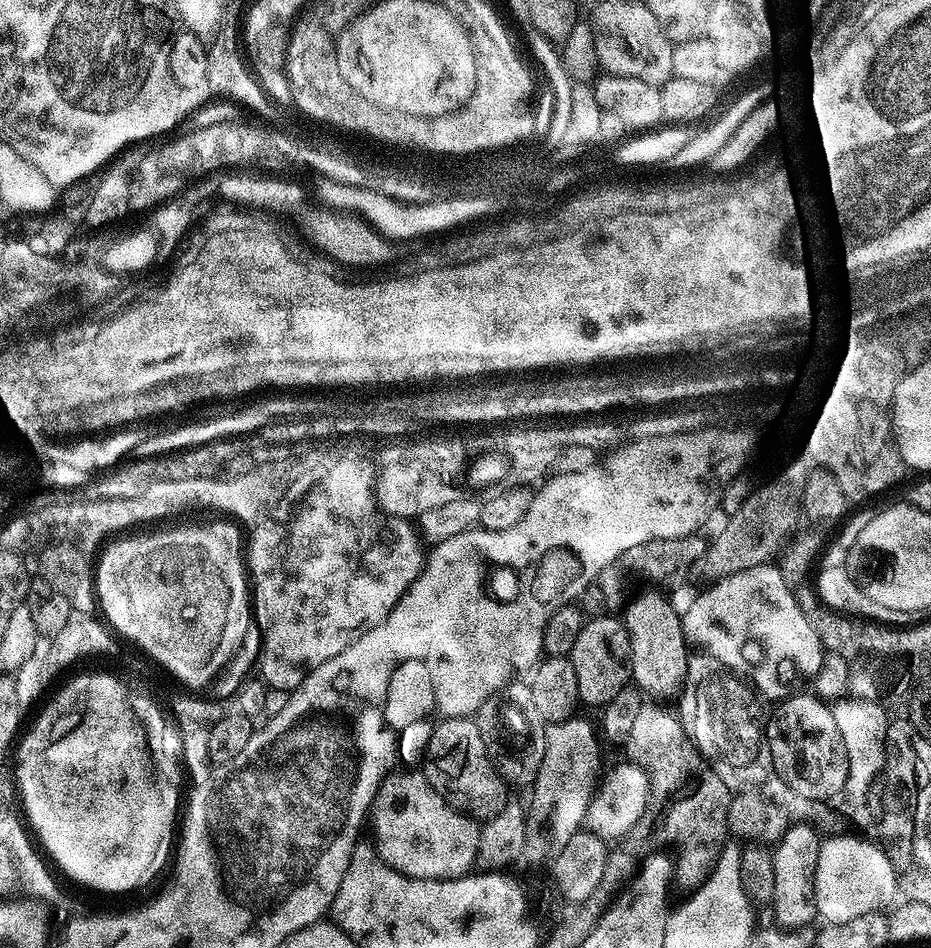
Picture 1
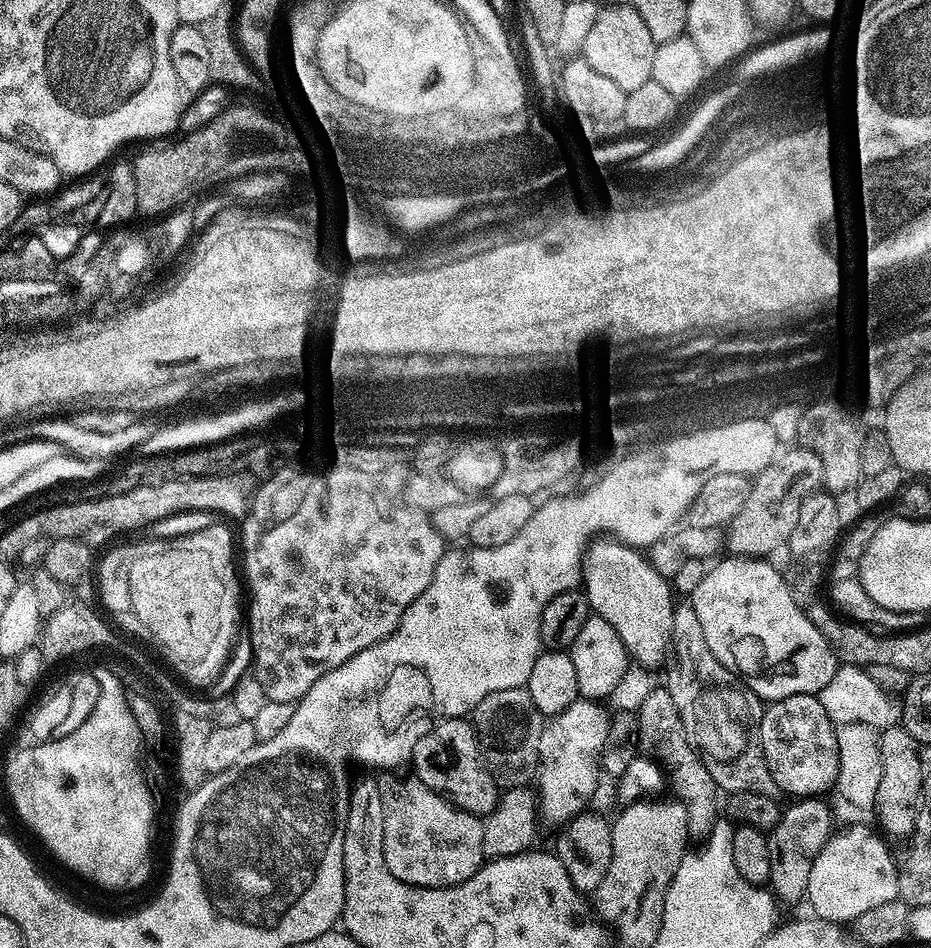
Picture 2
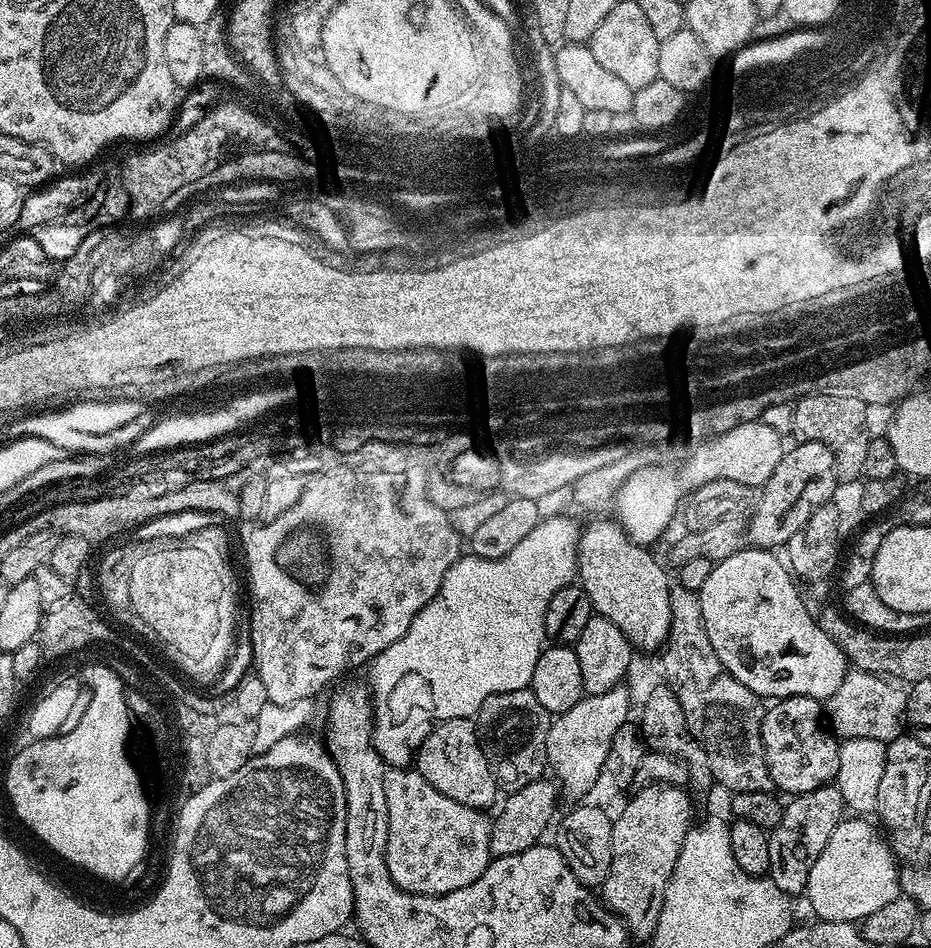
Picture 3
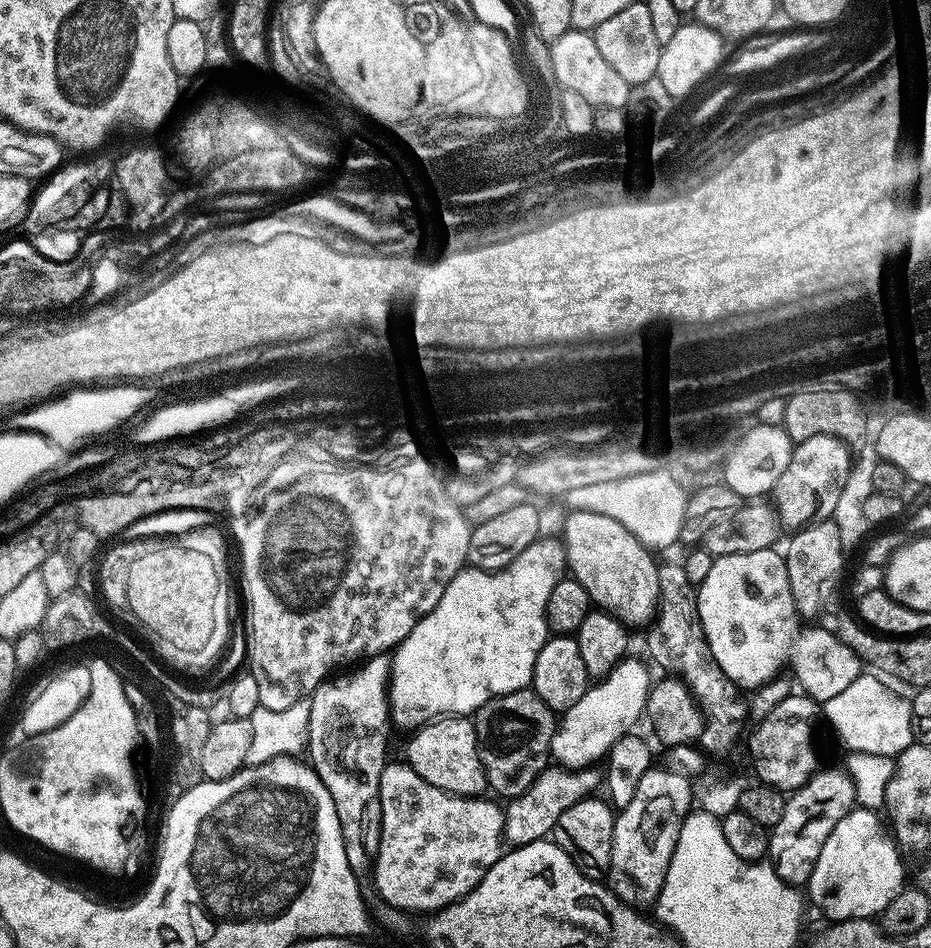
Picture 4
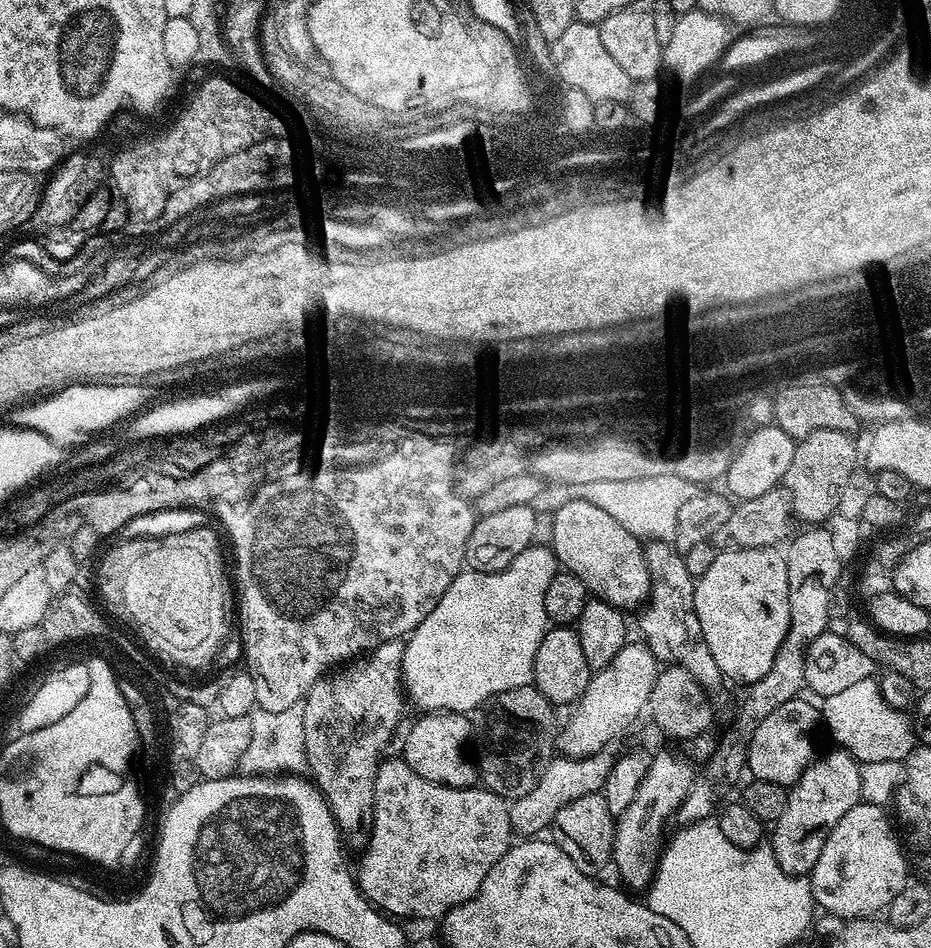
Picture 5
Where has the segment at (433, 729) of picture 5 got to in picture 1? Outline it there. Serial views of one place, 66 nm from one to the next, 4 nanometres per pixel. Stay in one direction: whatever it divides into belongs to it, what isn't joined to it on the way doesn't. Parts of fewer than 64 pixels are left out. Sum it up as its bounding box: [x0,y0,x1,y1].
[424,718,509,822]

